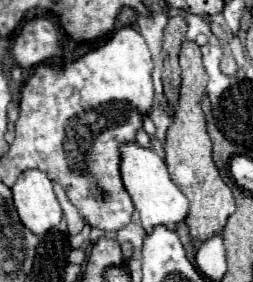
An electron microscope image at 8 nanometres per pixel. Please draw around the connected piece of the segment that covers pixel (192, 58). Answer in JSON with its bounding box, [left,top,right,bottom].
[166,42,234,248]

